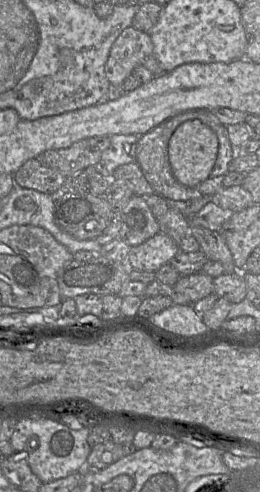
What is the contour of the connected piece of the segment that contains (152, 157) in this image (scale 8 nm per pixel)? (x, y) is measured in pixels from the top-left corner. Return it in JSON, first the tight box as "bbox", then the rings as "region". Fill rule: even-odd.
{"bbox":[136,110,235,217],"region":[[[191,110],[172,116],[149,132],[139,136],[136,147],[136,162],[155,193],[179,208],[177,210],[182,215],[191,217],[199,212],[207,203],[213,201],[215,195],[223,188],[224,175],[230,170],[231,163],[235,157],[235,149],[228,139],[226,127],[212,115],[210,110]],[[193,119],[198,119],[211,128],[217,136],[219,145],[217,159],[210,178],[195,187],[186,187],[180,184],[172,173],[168,159],[168,143],[170,137],[180,124]]]}

